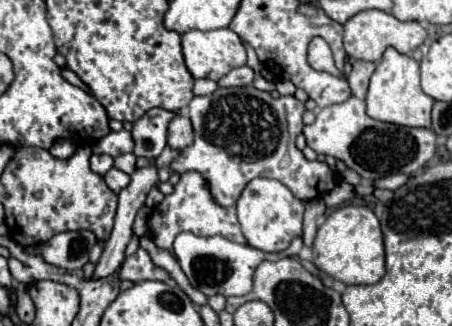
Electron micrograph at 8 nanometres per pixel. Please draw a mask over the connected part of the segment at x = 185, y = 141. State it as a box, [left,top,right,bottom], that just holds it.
[167,114,193,150]

